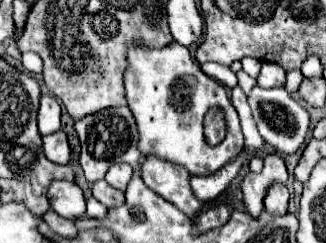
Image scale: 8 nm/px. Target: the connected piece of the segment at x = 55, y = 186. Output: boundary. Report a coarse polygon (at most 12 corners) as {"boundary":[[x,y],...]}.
{"boundary":[[51,182],[51,208],[63,218],[85,216],[85,198],[73,182]]}

